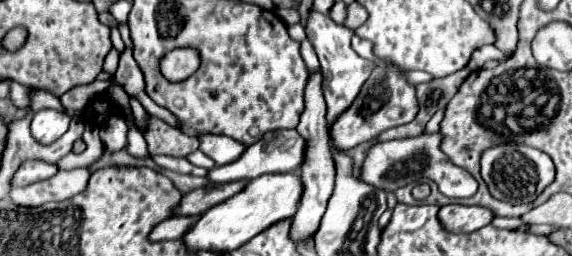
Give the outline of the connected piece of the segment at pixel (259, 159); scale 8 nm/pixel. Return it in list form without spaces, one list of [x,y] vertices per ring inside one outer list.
[[[281,129],[275,133],[267,133],[267,137],[263,137],[263,141],[257,141],[255,145],[247,147],[245,153],[237,161],[213,167],[207,173],[207,181],[209,183],[229,183],[229,181],[239,181],[239,179],[255,179],[265,173],[289,173],[289,171],[295,171],[297,167],[301,167],[303,159],[305,159],[305,139],[296,129]]]

